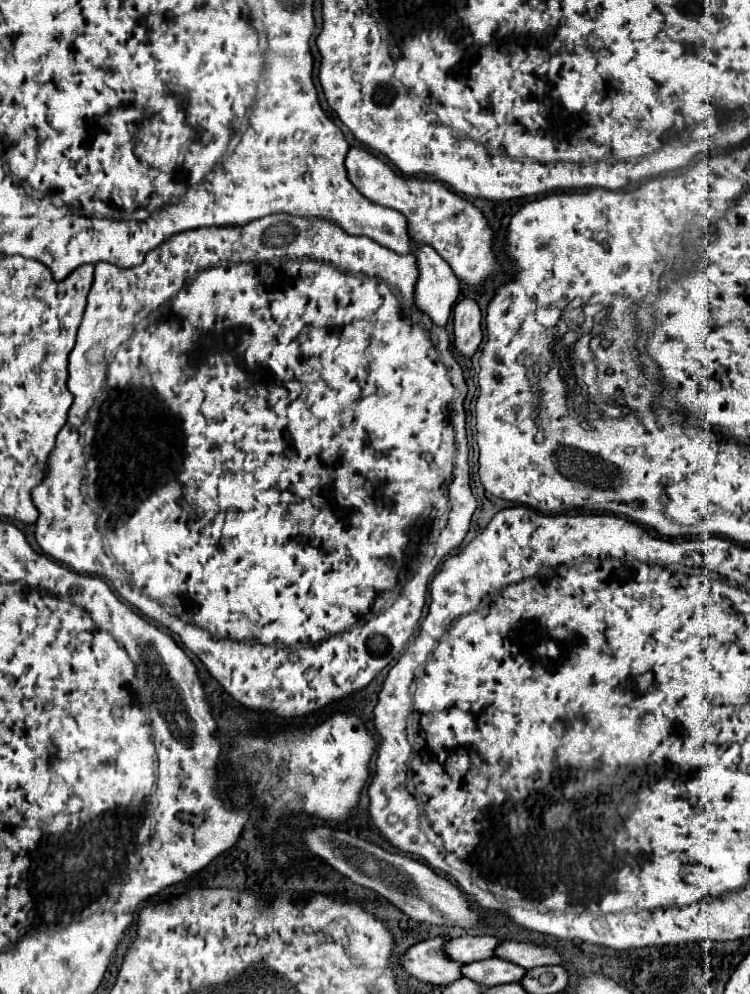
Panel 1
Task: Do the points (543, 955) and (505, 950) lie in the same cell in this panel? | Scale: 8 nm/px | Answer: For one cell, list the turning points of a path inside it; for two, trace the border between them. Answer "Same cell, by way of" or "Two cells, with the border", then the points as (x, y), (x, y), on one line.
Same cell, by way of (524, 951)

